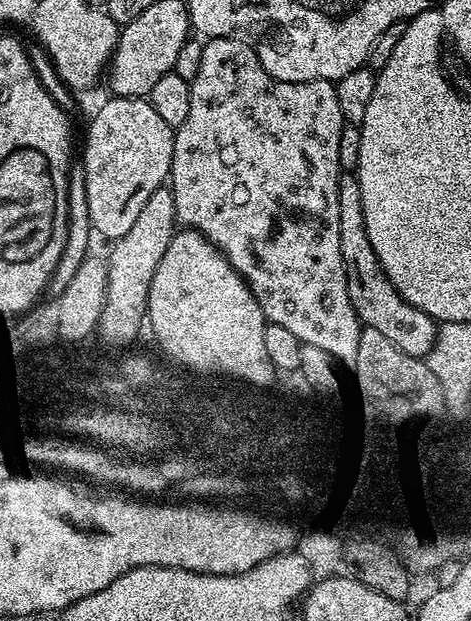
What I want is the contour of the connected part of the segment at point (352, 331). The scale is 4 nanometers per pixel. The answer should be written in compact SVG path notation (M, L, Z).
M234 35L210 37L202 44L204 57L200 57L200 73L190 80L192 109L184 125L174 133L174 152L168 176L168 186L176 201L176 217L183 228L198 231L212 246L221 251L223 257L240 273L256 297L267 323L281 325L298 338L303 345L322 349L335 364L346 369L356 365L356 352L360 346L363 325L358 320L356 309L348 297L348 277L344 265L344 253L340 253L340 185L338 178L344 174L340 165L340 133L344 120L340 113L340 101L336 101L334 83L328 79L313 79L307 83L285 83L276 81L260 65L257 50Z

